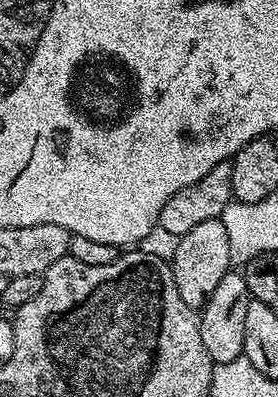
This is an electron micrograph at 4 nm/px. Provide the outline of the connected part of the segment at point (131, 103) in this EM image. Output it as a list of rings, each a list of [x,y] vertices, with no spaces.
[[[85,52],[85,56],[73,64],[67,98],[77,120],[89,124],[89,128],[101,128],[101,132],[113,132],[113,128],[121,128],[121,124],[137,112],[137,104],[141,104],[141,84],[137,84],[137,72],[133,72],[117,52]]]

